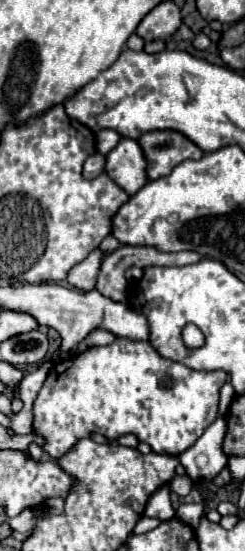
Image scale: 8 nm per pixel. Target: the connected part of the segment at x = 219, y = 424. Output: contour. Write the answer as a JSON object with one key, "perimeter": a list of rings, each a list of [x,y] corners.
{"perimeter":[[[217,417],[189,447],[189,451],[183,451],[179,455],[181,465],[185,467],[185,473],[197,481],[197,479],[213,479],[225,465],[227,465],[227,455],[221,449],[225,437],[225,419]]]}

